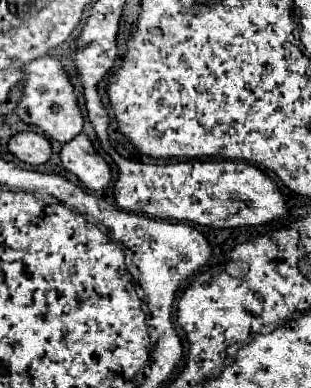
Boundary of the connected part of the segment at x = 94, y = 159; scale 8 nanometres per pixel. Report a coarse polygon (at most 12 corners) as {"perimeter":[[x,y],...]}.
{"perimeter":[[84,132],[60,160],[88,190],[104,190],[112,170]]}

